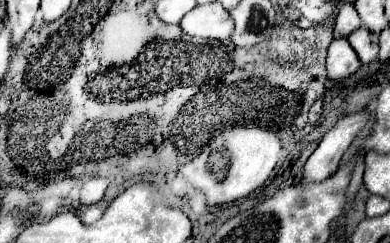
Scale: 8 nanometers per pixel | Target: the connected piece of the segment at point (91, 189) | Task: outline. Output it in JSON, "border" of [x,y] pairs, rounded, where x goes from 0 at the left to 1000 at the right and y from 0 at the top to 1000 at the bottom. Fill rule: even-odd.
{"border":[[[231,733],[215,774],[210,774],[210,798],[205,798],[205,831],[210,840],[246,840],[267,815],[267,790],[272,790],[277,757],[267,733]]]}

